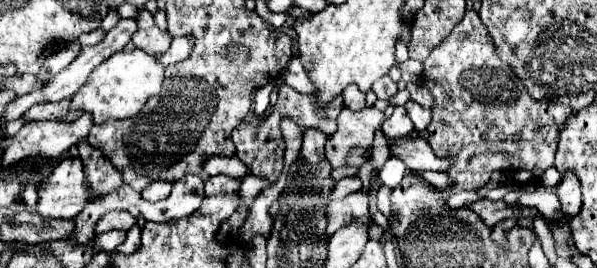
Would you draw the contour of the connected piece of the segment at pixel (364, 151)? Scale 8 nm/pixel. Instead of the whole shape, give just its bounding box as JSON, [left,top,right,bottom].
[327,107,385,167]

